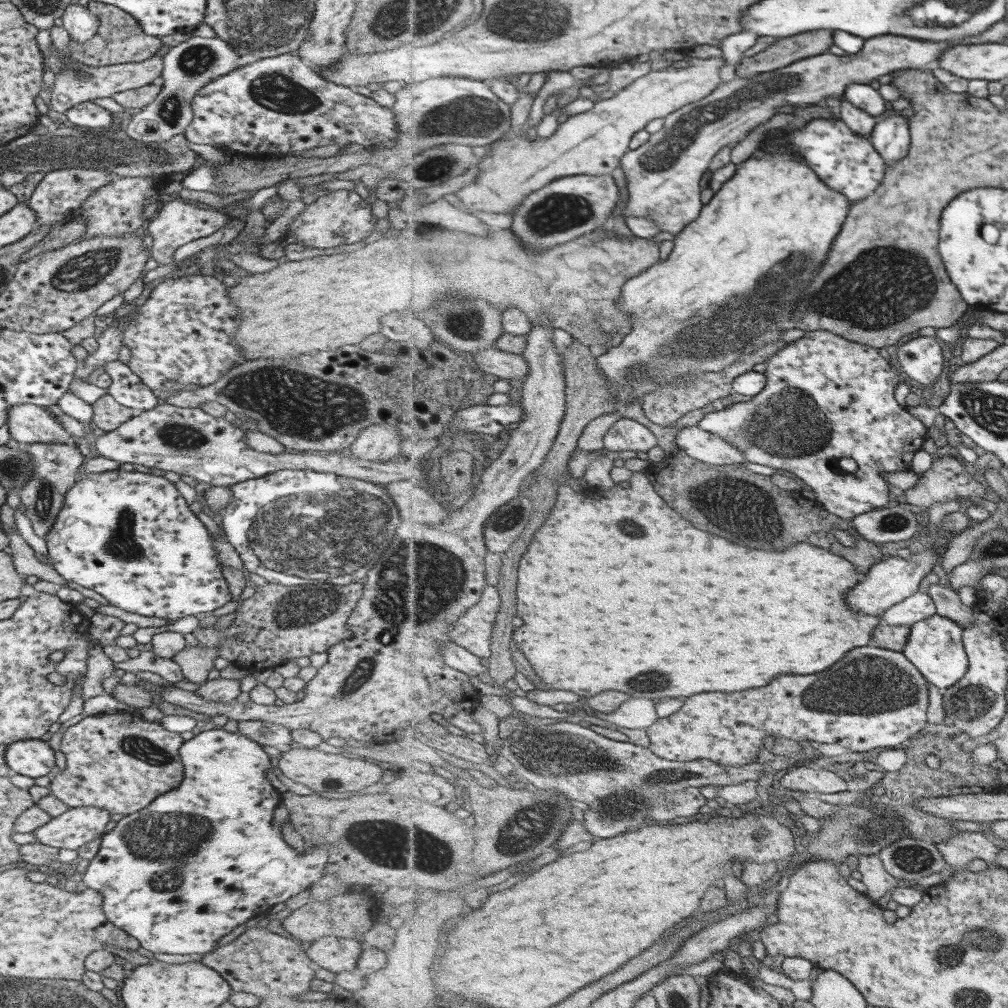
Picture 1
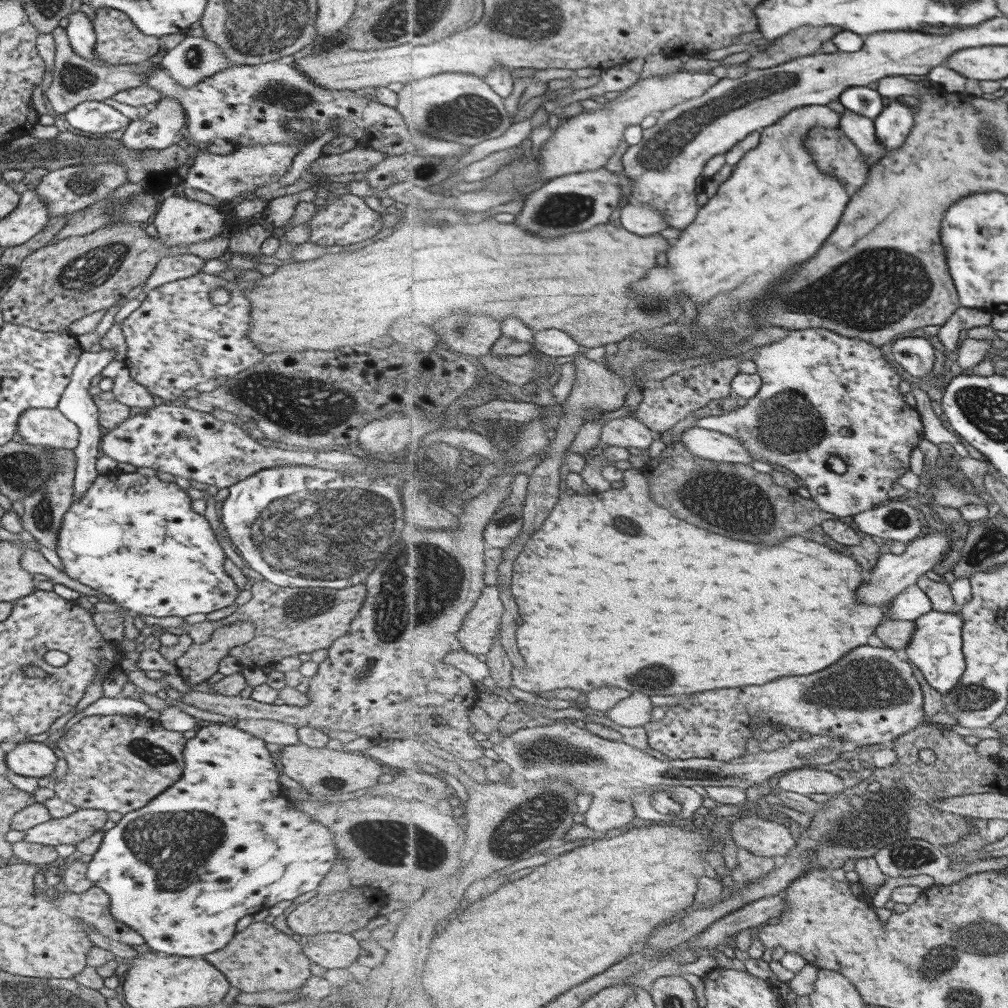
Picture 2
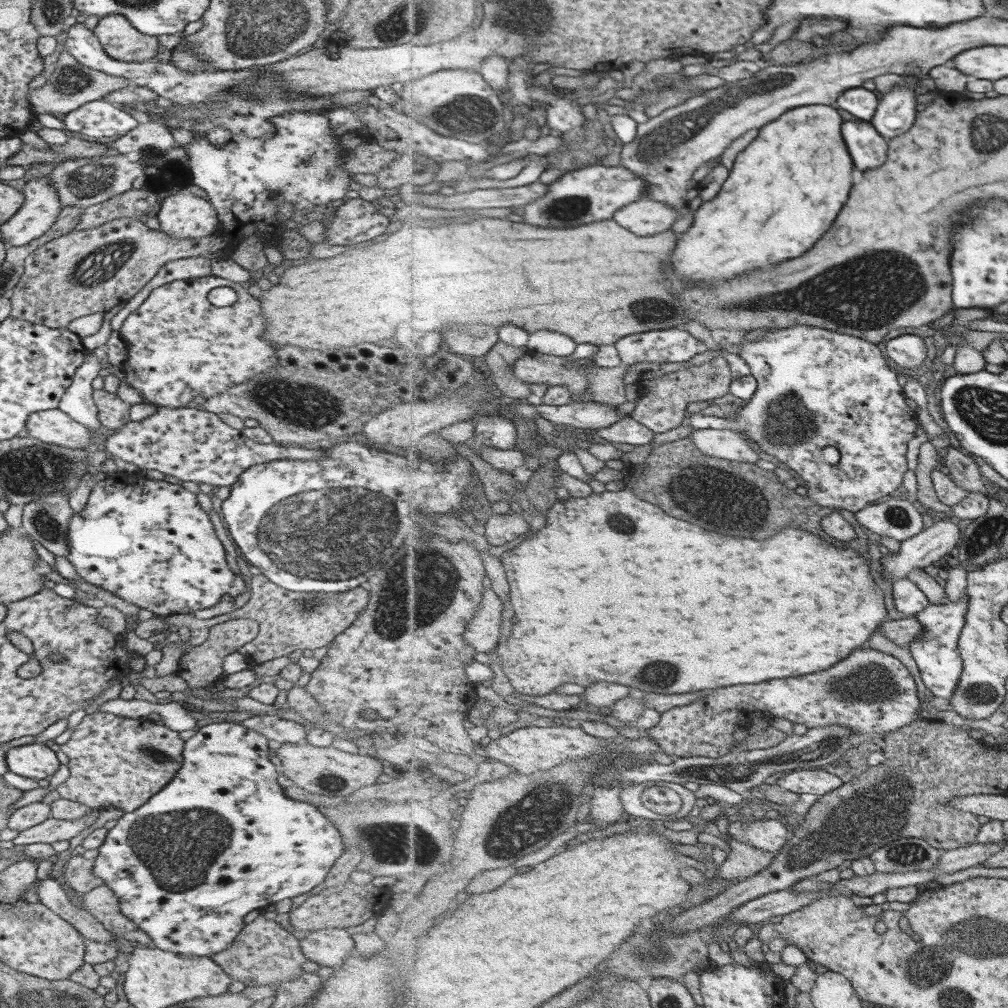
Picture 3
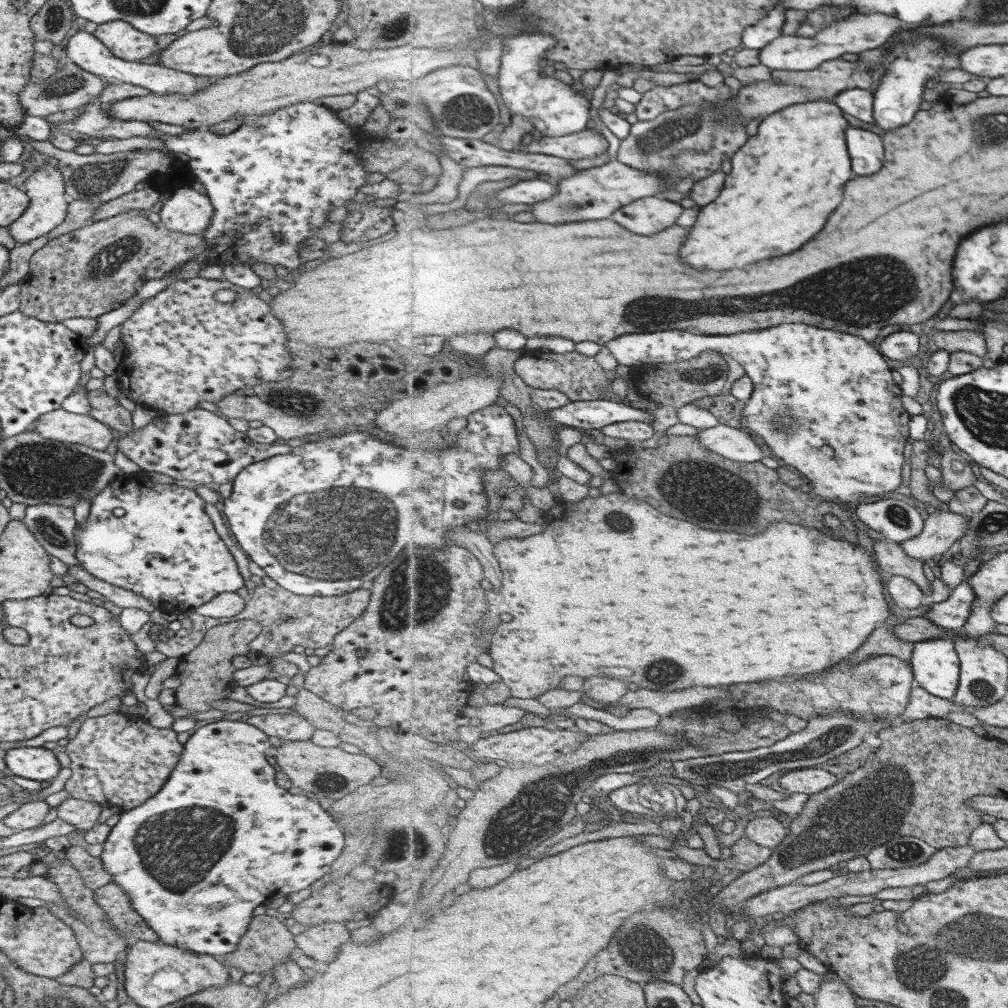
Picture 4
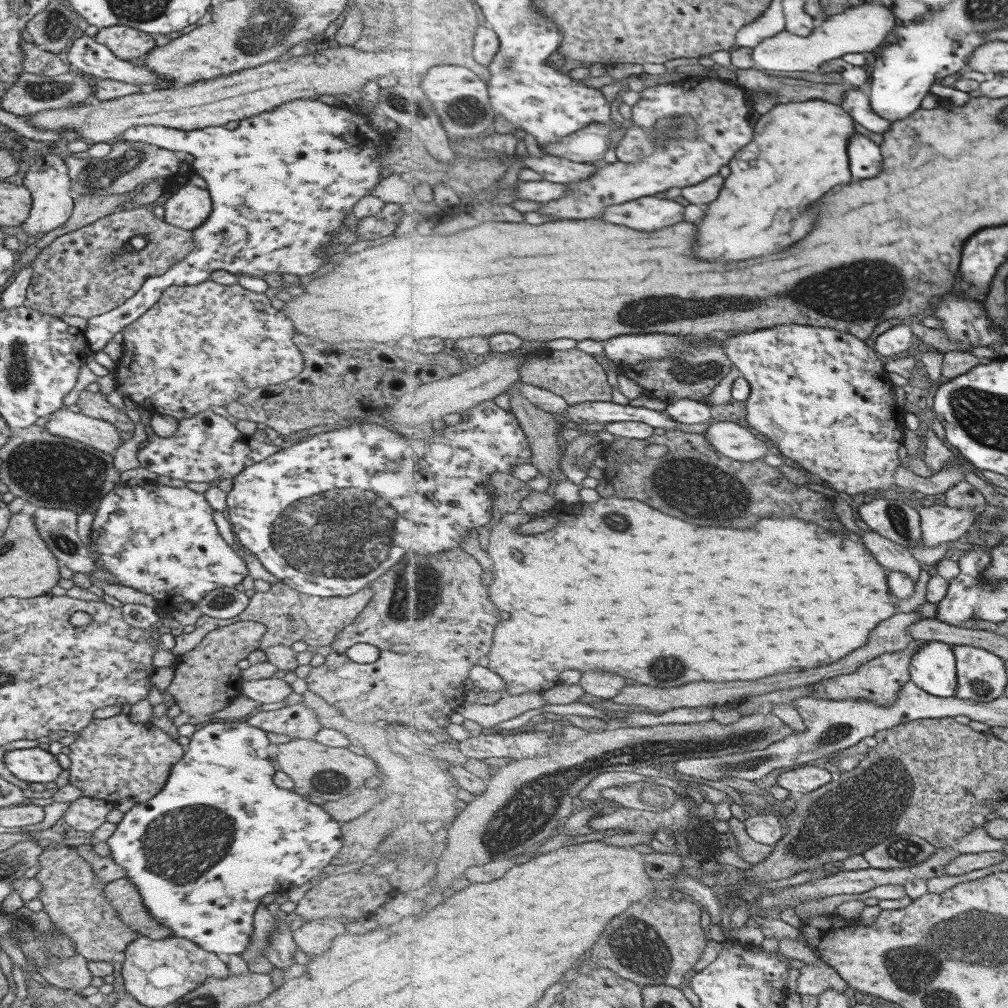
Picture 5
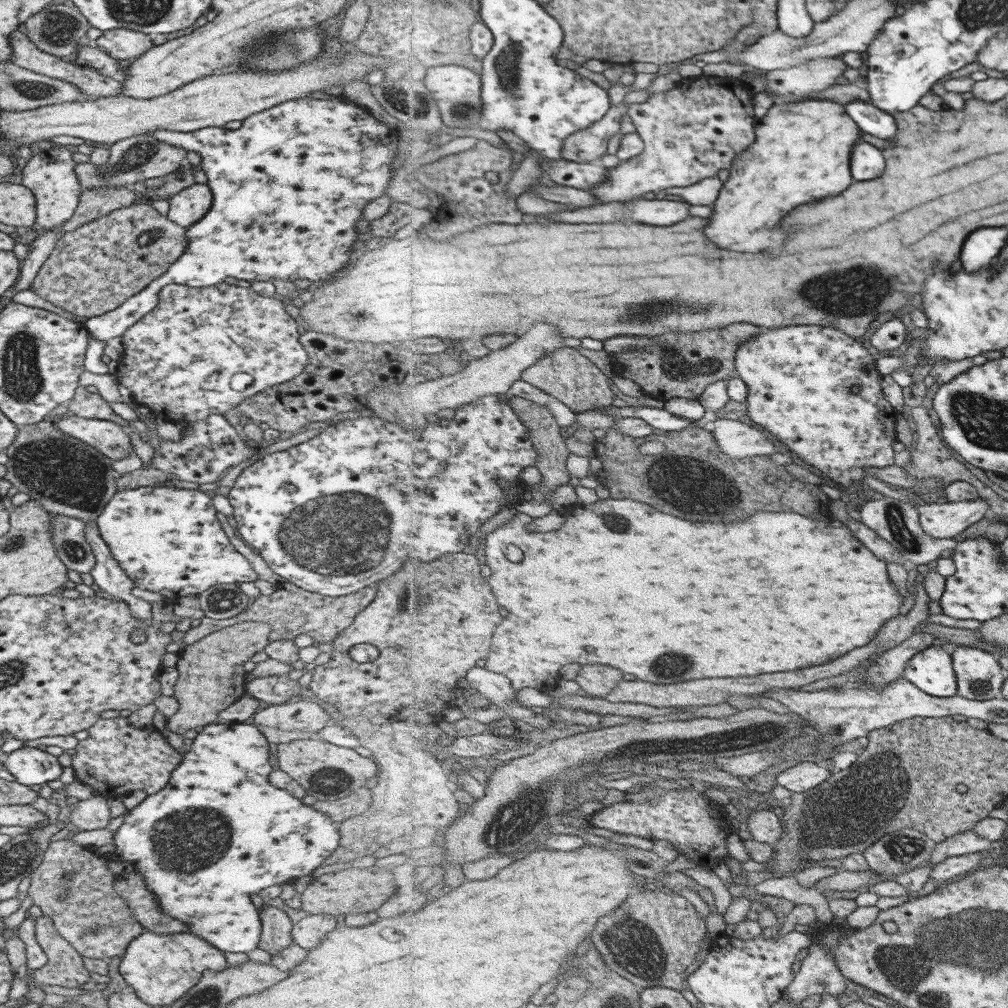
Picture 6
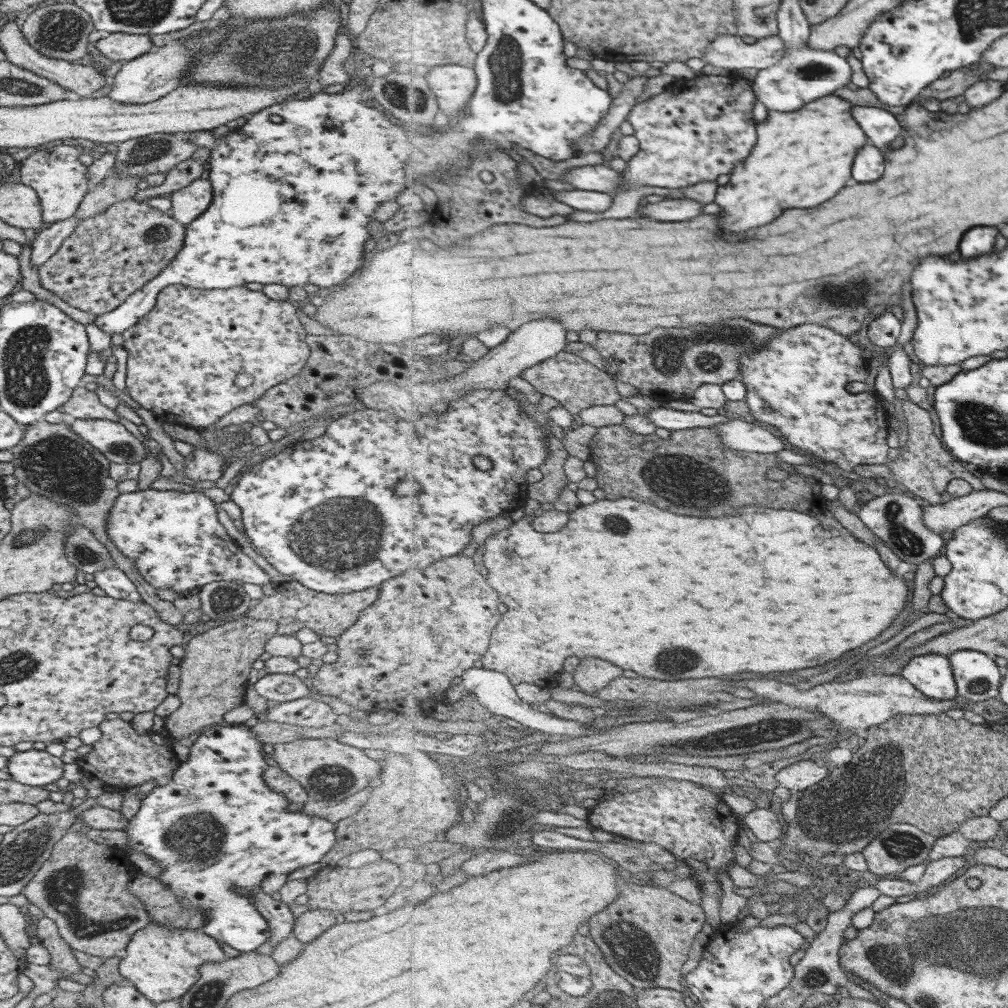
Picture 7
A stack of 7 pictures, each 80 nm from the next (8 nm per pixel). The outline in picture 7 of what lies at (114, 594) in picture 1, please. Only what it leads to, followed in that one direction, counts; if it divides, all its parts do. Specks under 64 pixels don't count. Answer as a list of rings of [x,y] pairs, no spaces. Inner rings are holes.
[[[149,488],[129,494],[121,493],[112,505],[105,525],[107,534],[115,541],[116,548],[134,561],[134,566],[142,578],[158,591],[171,588],[179,594],[195,593],[200,586],[218,580],[240,580],[260,586],[271,582],[268,574],[254,563],[254,559],[248,557],[230,539],[226,529],[218,521],[216,504],[200,491],[176,492]]]

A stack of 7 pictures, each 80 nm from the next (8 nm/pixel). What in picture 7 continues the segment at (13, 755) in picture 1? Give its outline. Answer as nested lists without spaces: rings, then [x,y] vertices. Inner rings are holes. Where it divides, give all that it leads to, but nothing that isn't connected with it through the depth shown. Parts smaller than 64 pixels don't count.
[[[36,749],[15,752],[8,760],[8,773],[12,779],[28,786],[46,786],[63,777],[64,763],[61,758],[47,751]]]

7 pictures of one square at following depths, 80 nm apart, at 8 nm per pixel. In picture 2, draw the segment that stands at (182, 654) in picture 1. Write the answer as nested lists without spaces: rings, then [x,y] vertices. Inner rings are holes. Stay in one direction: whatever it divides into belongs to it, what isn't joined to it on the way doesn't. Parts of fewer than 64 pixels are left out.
[[[238,620],[232,624],[225,624],[220,628],[216,628],[208,642],[202,644],[192,643],[185,654],[175,660],[175,664],[180,670],[179,675],[189,684],[200,684],[206,681],[218,671],[218,662],[227,656],[232,648],[248,642],[254,635],[255,626],[247,620]]]

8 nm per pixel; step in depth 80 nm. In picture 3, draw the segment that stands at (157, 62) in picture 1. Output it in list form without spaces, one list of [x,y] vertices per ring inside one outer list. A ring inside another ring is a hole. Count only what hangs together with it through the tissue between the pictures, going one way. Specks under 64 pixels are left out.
[[[63,49],[58,54],[58,65],[50,78],[40,89],[29,91],[29,103],[31,111],[35,116],[51,113],[66,114],[75,111],[79,106],[92,102],[93,100],[104,99],[113,90],[124,88],[132,84],[124,77],[112,76],[106,72],[100,72],[90,67],[85,67],[67,51]]]

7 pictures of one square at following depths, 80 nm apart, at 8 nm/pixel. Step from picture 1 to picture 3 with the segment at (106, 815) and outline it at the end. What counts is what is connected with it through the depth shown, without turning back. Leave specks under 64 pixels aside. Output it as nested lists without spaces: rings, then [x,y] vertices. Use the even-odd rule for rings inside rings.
[[[99,809],[88,811],[87,815],[76,820],[60,820],[50,817],[48,820],[32,826],[23,832],[20,832],[17,838],[14,838],[14,845],[26,846],[28,844],[45,843],[52,845],[54,842],[70,841],[81,832],[88,831],[94,826],[98,818]]]

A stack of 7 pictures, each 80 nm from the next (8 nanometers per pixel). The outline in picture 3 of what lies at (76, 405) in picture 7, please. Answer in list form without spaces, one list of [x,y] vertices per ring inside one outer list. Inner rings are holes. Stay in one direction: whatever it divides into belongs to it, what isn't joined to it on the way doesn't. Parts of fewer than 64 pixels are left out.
[[[94,389],[93,399],[98,409],[99,421],[106,431],[119,429],[130,420],[131,405],[125,403],[118,395],[104,389]]]

